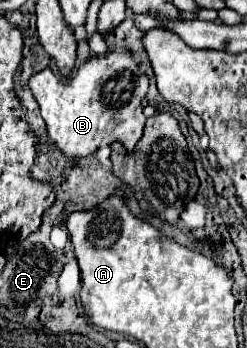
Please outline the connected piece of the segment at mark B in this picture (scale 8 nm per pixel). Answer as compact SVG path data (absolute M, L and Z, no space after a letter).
M112 49L108 57L90 59L84 65L80 65L80 69L74 73L74 77L66 77L66 79L58 79L50 69L44 69L44 71L32 75L28 85L30 85L34 99L40 105L42 119L48 129L48 137L54 141L54 145L66 157L86 157L114 141L120 141L126 147L126 151L130 153L144 133L146 117L142 113L140 101L148 93L148 77L144 73L142 75L138 73L138 65L126 49Z

